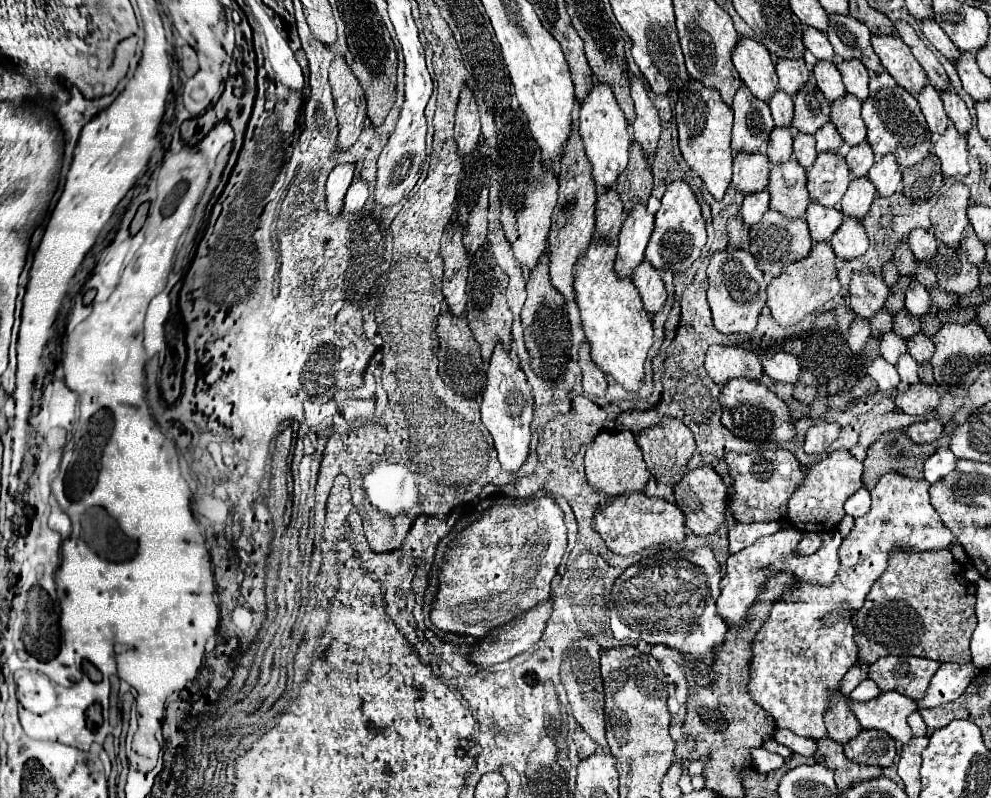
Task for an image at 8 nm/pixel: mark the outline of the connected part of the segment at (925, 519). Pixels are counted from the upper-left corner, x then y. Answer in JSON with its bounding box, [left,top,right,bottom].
[749,473,953,739]

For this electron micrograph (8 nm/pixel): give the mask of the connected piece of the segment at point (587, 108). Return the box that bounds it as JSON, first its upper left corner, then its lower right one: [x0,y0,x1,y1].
[579,83,633,189]

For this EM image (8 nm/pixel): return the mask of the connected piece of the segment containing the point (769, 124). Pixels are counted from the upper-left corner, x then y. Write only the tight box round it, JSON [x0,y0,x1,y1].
[731,85,775,153]

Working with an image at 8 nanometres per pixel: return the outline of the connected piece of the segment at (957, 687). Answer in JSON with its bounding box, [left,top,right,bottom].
[917,663,975,707]

